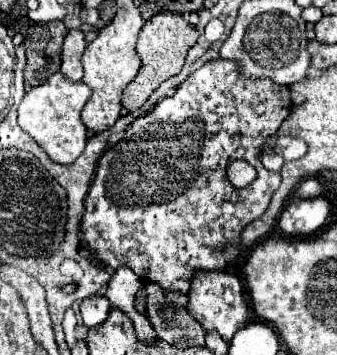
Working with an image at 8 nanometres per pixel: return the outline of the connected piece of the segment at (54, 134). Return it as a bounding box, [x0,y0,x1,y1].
[19,72,91,164]

